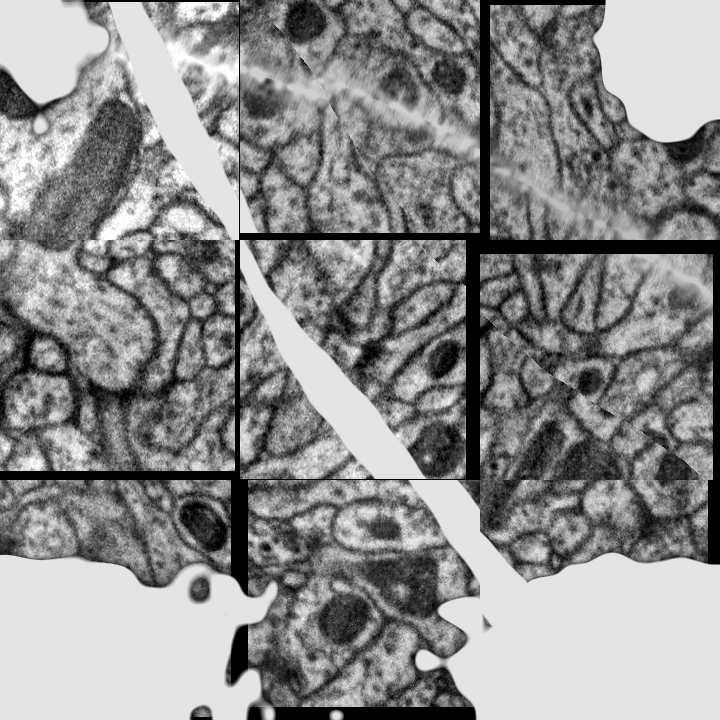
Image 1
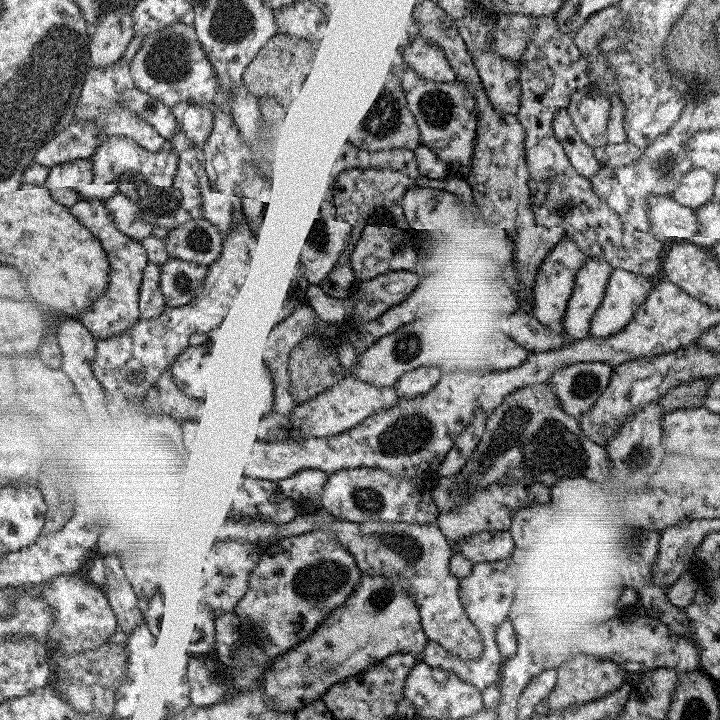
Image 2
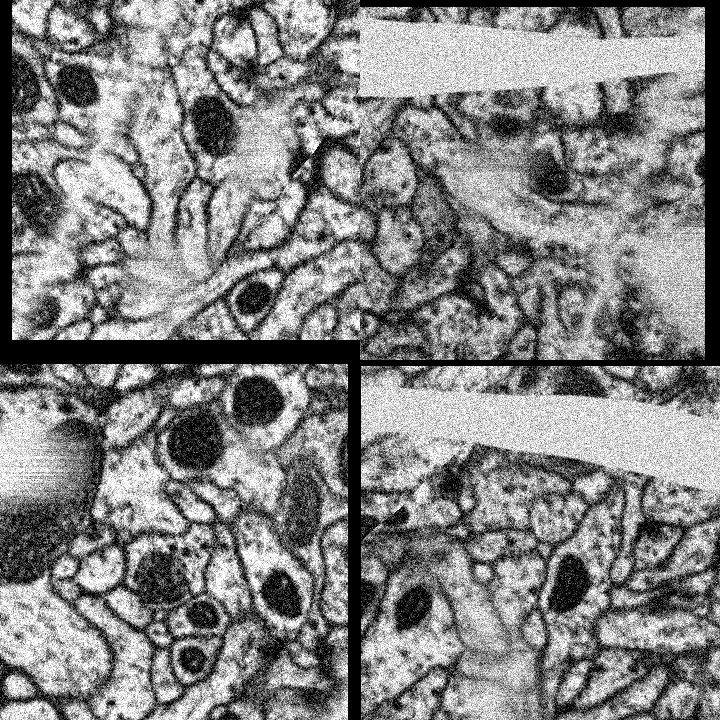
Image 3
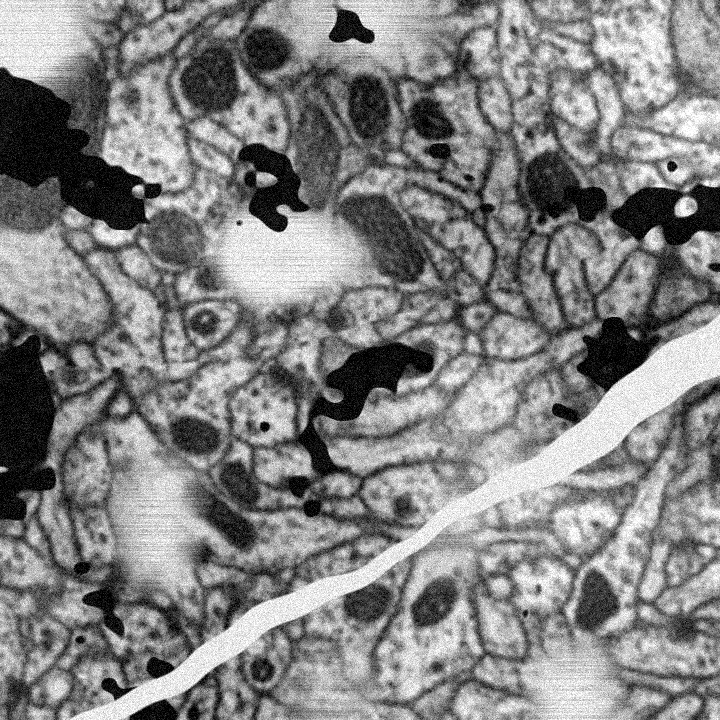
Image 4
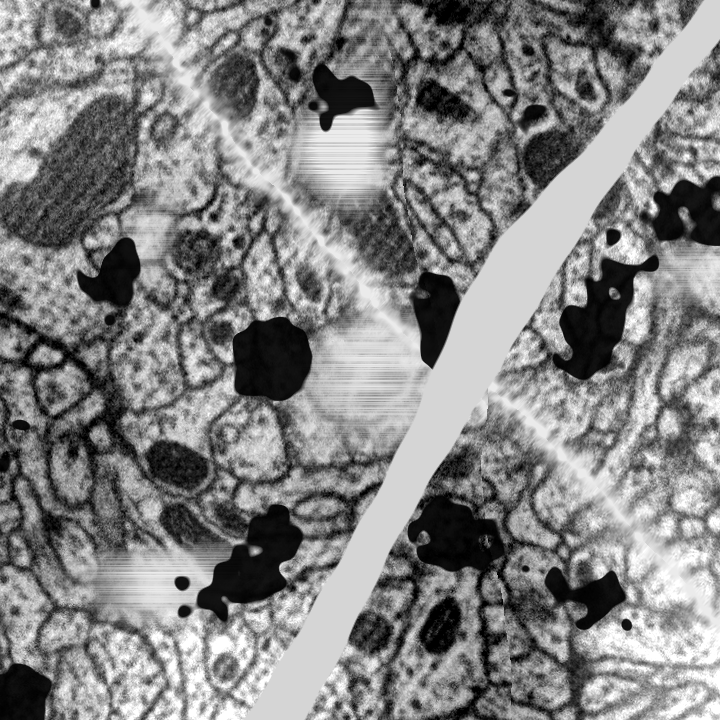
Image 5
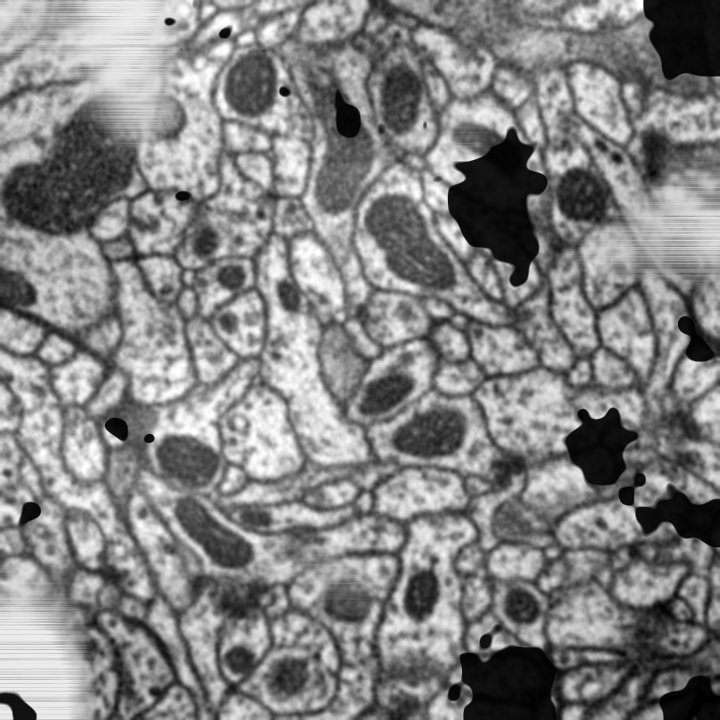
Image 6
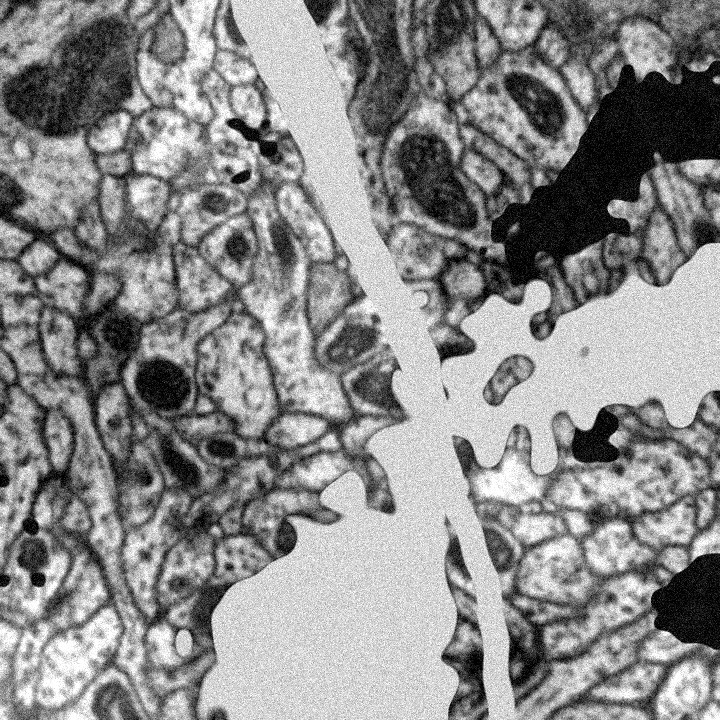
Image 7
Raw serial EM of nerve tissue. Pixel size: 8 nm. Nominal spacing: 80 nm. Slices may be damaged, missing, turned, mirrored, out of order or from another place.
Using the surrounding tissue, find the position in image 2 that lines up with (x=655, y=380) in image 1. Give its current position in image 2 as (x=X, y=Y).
(x=646, y=390)

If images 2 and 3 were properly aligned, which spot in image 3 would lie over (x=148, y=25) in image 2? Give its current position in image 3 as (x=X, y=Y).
(x=162, y=414)

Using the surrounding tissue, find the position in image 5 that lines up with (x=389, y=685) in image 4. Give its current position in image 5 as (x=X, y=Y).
(x=391, y=717)

